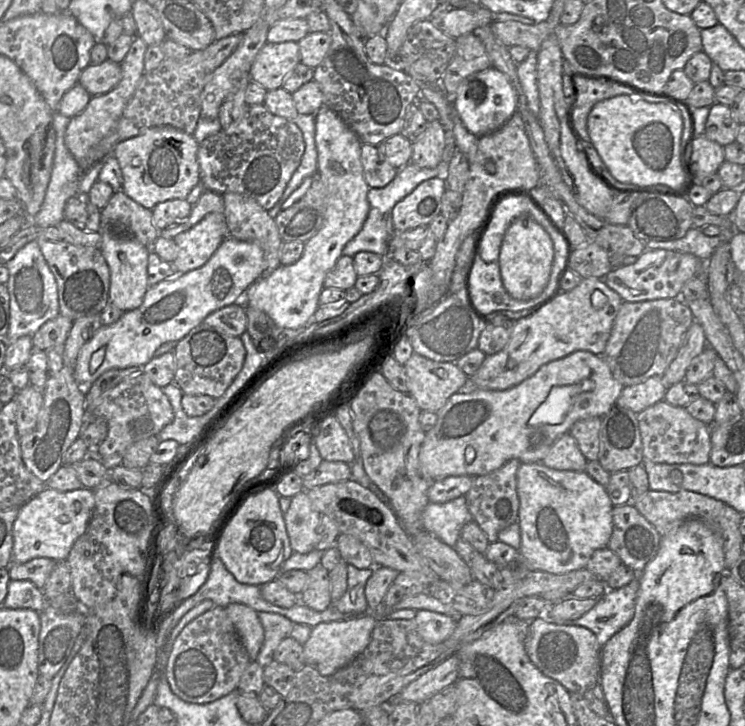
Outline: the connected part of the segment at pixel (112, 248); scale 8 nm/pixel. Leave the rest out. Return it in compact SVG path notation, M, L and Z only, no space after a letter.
M101 231L101 252L110 270L109 301L124 312L140 307L148 289L148 256L152 249L147 248L132 237Z

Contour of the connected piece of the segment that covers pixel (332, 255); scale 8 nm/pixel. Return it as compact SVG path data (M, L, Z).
M323 106L315 113L315 144L318 153L318 170L326 188L326 207L323 223L319 231L304 245L301 258L291 265L280 265L268 276L262 276L246 291L243 300L246 306L253 307L266 313L274 323L284 329L295 330L309 323L319 307L319 296L324 288L327 273L335 266L342 256L345 245L361 230L369 213L367 199L370 187L365 181L361 163L361 145L363 144L356 133L332 109Z

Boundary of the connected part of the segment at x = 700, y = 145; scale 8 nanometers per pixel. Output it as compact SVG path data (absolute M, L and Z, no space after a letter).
M704 135L697 136L692 143L691 162L698 179L717 173L725 161L723 146L707 139Z

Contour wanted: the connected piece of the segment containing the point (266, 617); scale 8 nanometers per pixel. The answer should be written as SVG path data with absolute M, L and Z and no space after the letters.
M257 612L264 629L264 641L256 661L263 668L273 661L273 653L279 643L291 633L294 623L288 618L271 612Z

